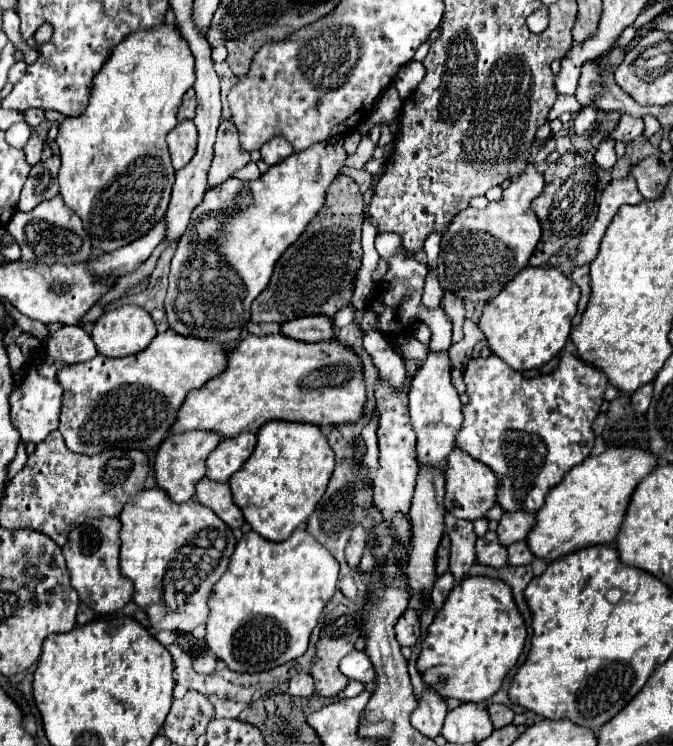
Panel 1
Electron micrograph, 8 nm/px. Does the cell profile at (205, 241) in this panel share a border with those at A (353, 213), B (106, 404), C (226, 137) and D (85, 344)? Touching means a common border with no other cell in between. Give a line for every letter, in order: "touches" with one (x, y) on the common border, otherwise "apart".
A: touches (289, 245)
B: touches (195, 337)
C: touches (221, 183)
D: apart

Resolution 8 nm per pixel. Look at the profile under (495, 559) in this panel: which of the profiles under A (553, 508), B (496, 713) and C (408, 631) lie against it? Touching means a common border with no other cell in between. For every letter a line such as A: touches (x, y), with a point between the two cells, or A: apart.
A: apart
B: apart
C: apart

